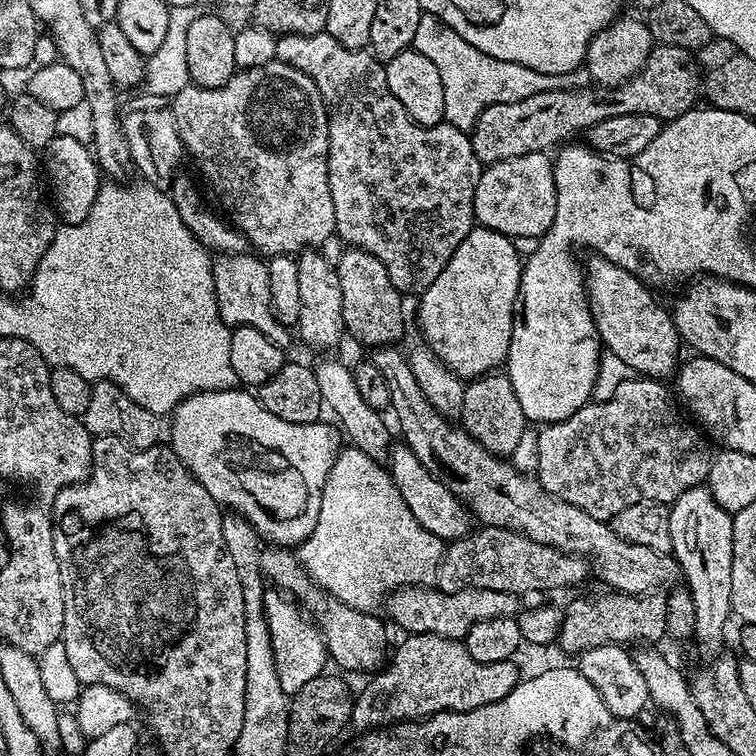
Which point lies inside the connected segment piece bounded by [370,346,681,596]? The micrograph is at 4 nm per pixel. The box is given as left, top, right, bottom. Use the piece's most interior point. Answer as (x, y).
(490, 487)

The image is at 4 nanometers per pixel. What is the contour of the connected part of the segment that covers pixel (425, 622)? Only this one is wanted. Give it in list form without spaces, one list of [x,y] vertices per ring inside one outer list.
[[[409,586],[398,588],[391,593],[386,600],[386,609],[392,615],[392,620],[400,628],[405,628],[405,633],[425,632],[426,634],[438,634],[442,638],[463,641],[466,634],[478,622],[486,622],[488,618],[502,618],[503,616],[515,617],[521,611],[517,593],[503,592],[502,590],[482,590],[481,588],[467,588],[462,592],[441,592],[432,586]]]

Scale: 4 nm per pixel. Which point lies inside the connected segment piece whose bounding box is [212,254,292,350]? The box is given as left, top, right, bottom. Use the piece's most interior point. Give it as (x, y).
(241, 282)

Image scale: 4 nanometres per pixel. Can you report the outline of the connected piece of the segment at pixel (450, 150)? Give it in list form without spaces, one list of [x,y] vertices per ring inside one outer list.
[[[326,30],[309,36],[293,32],[288,36],[277,36],[276,59],[286,62],[290,66],[302,70],[302,74],[314,78],[314,86],[318,86],[322,98],[328,105],[328,177],[330,178],[330,198],[334,198],[336,236],[339,239],[344,239],[348,248],[360,248],[364,252],[372,254],[374,258],[378,258],[378,262],[382,262],[382,266],[386,266],[386,274],[390,274],[390,282],[394,282],[394,286],[401,294],[408,295],[409,292],[412,298],[419,297],[420,293],[428,289],[430,282],[434,282],[434,278],[438,278],[438,274],[442,274],[446,262],[450,262],[450,258],[454,254],[454,250],[458,250],[462,238],[466,238],[466,234],[470,234],[470,230],[474,227],[476,219],[475,188],[479,184],[482,165],[474,154],[471,135],[465,129],[455,128],[454,125],[447,122],[429,128],[418,126],[410,118],[410,114],[406,114],[406,110],[402,110],[402,102],[398,102],[398,98],[394,98],[394,94],[390,94],[384,64],[377,60],[371,51],[342,46],[342,42],[335,40]]]

